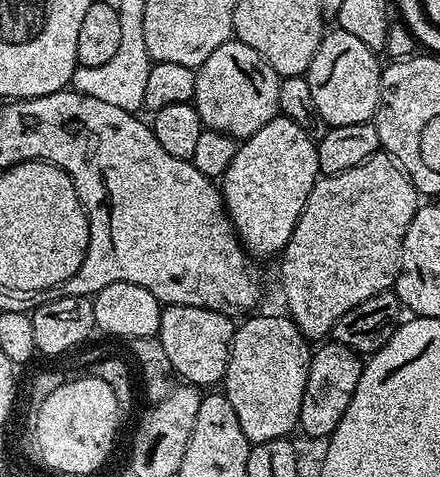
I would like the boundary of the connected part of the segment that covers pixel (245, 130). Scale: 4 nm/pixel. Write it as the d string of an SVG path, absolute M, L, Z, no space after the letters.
M230 39L223 47L215 47L195 72L195 95L191 104L204 128L226 133L234 139L244 139L267 127L267 123L278 116L282 78L265 62L263 55L247 47L247 43Z

